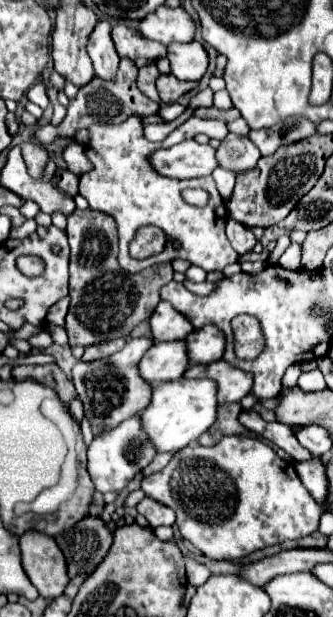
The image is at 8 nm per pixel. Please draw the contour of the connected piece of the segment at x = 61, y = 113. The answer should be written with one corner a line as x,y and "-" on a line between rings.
48,82
48,96
50,96
50,102
53,104
54,109
51,120
53,126
58,126
63,121
67,112
67,109
56,100
56,94
58,94
58,92
52,88
52,82

